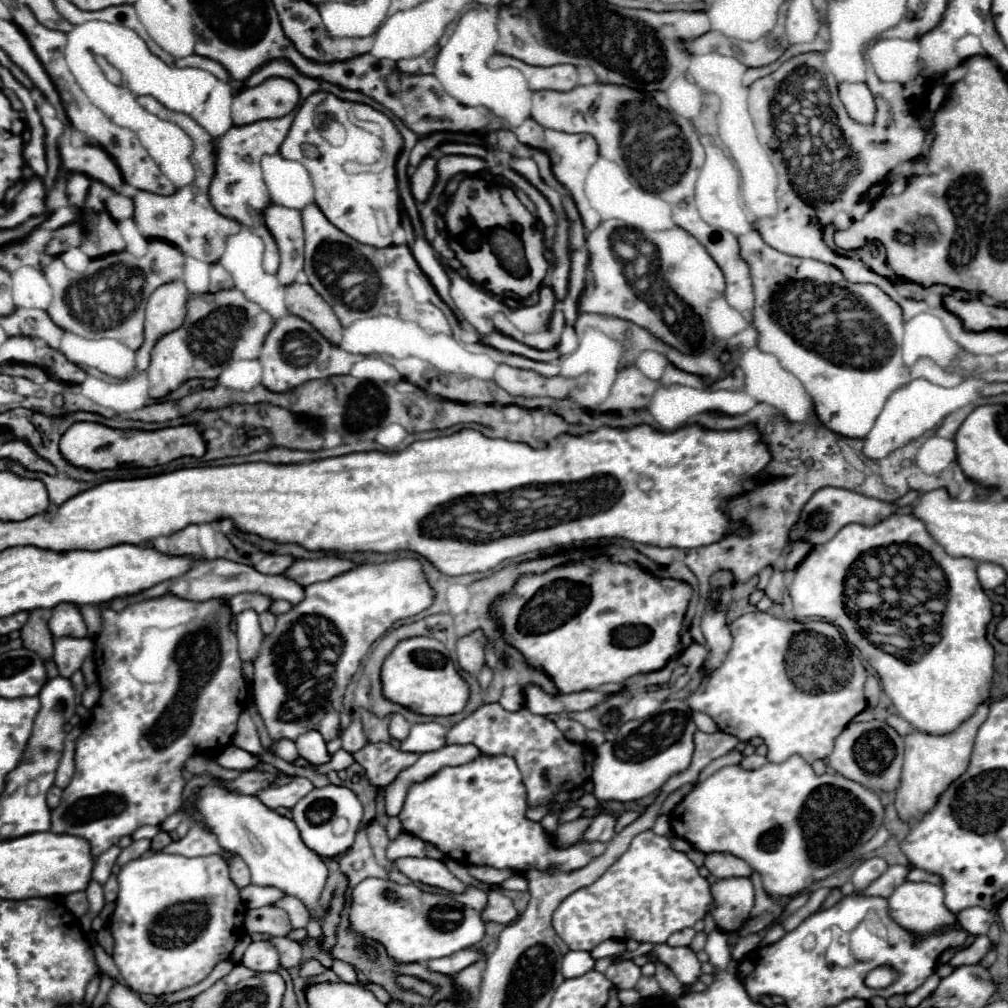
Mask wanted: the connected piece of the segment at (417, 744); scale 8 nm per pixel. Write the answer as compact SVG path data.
M425 722L425 724L413 724L409 736L401 742L401 750L405 752L429 752L439 750L445 744L447 728L443 728L437 722Z

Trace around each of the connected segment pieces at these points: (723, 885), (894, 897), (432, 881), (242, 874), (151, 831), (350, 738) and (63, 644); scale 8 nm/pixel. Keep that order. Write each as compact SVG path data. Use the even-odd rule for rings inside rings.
M723 878L711 884L717 902L711 912L717 928L723 932L737 932L751 916L755 904L755 890L751 878Z
M905 882L887 898L889 916L923 938L939 926L955 924L955 914L943 904L943 888L929 882Z
M399 858L395 860L395 866L413 882L429 884L435 888L443 888L447 892L463 892L467 886L459 882L445 862L431 860L431 858Z
M227 854L227 856L231 856L231 864L229 864L231 868L229 868L229 872L231 872L231 878L233 878L235 886L237 886L237 888L243 888L243 886L251 884L249 868L245 866L245 862L241 862L241 858L237 858L237 856L233 856L233 854Z
M145 825L138 828L133 835L133 841L141 839L153 839L160 831L160 826Z
M353 712L351 724L343 730L341 740L343 740L343 748L345 748L347 752L351 752L351 754L357 752L357 750L361 750L361 746L367 744L367 738L365 738L365 734L363 734L363 724L361 724L359 712Z
M63 636L55 638L55 662L59 668L59 674L69 678L75 670L81 668L83 660L93 652L93 642L89 638L73 638Z

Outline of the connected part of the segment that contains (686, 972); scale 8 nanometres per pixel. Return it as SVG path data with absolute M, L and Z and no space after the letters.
M655 944L649 956L655 956L655 962L665 964L681 984L693 984L701 976L701 962L697 960L695 952L687 946L671 948L667 944Z

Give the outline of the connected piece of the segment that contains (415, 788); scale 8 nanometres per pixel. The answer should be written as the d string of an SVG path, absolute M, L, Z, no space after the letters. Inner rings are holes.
M481 754L473 762L441 768L427 780L411 784L397 818L405 832L437 846L461 864L507 868L517 874L527 870L547 872L551 868L573 872L605 850L603 842L583 840L569 848L559 848L543 830L541 822L529 820L525 812L527 792L515 760L505 754Z

